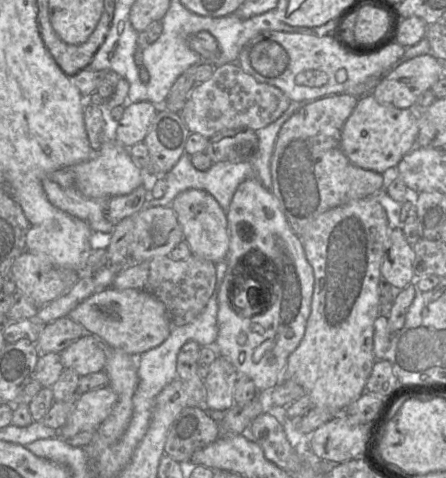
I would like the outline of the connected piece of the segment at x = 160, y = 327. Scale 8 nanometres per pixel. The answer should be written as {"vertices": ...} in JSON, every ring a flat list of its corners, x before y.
{"vertices":[[101,289,81,302,68,317,81,325,85,333,97,337,107,347,130,355,141,355,159,346,172,329,165,305,152,294,138,289]]}

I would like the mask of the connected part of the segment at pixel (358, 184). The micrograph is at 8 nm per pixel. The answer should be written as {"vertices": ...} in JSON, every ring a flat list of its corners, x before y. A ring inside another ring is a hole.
{"vertices":[[340,93,307,102,278,133,271,158,271,191,291,229,299,237,322,213,385,190,383,175,354,165,342,150,342,128,358,101,355,95]]}

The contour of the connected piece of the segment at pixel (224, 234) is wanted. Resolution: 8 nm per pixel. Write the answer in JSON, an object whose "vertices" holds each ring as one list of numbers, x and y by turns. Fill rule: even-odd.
{"vertices":[[187,189,174,198,171,207,177,216,184,240,188,243,192,255,215,264,225,258,228,261,230,240,227,213,210,193,200,189]]}

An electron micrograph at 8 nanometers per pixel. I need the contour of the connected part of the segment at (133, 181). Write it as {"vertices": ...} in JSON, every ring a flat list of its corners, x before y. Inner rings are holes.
{"vertices":[[121,78,115,86,113,95,102,106,99,106,105,121,102,144,99,150,95,151,89,160,67,167,72,168,79,191,89,198,111,198,113,196,127,195,143,185,147,180,142,170,133,161,129,152,130,148,126,148,117,140,118,121,115,121,111,114,115,106,122,105,127,99,129,86,129,82]]}

